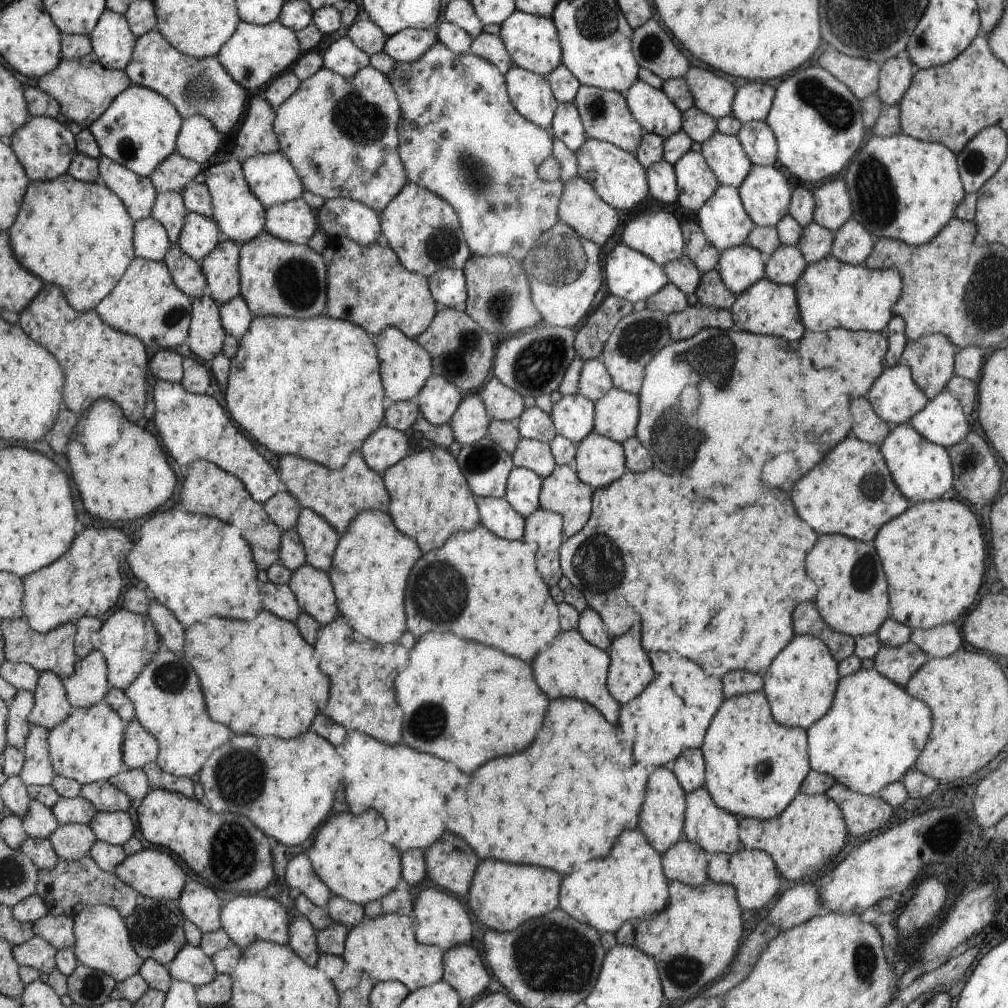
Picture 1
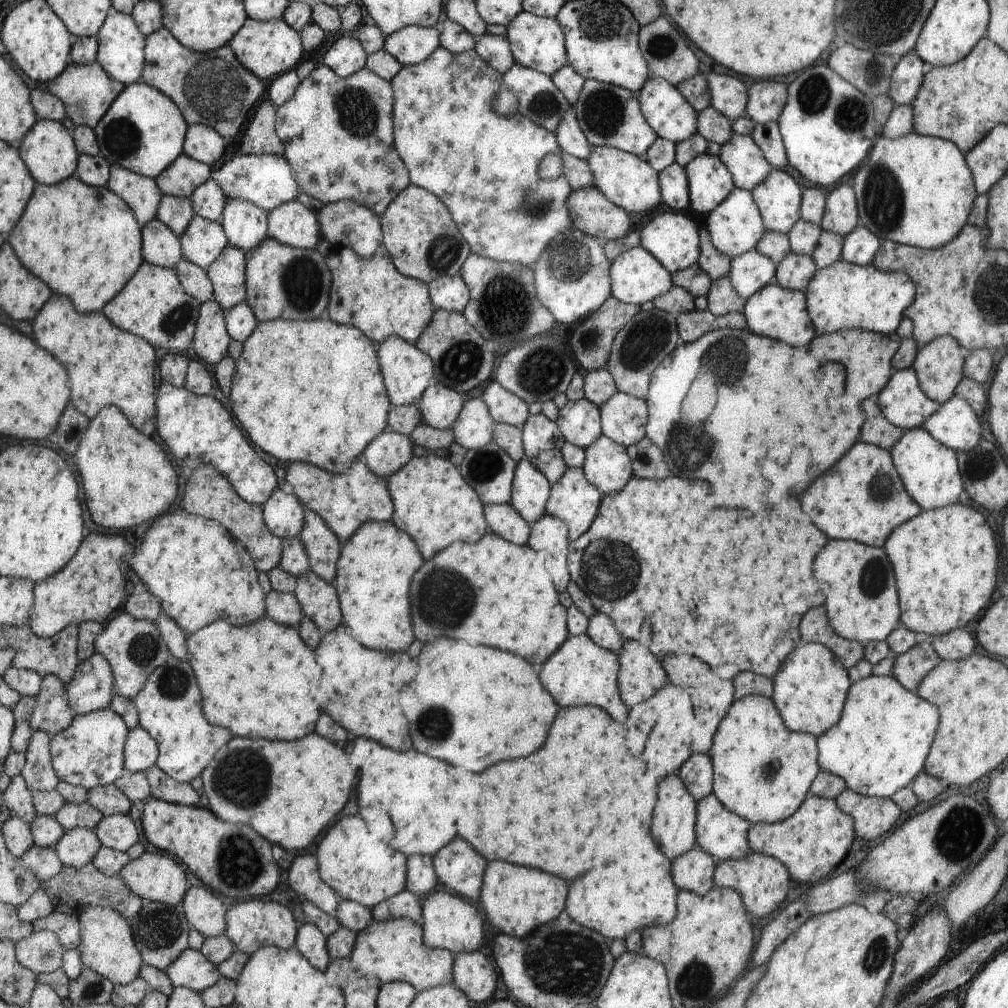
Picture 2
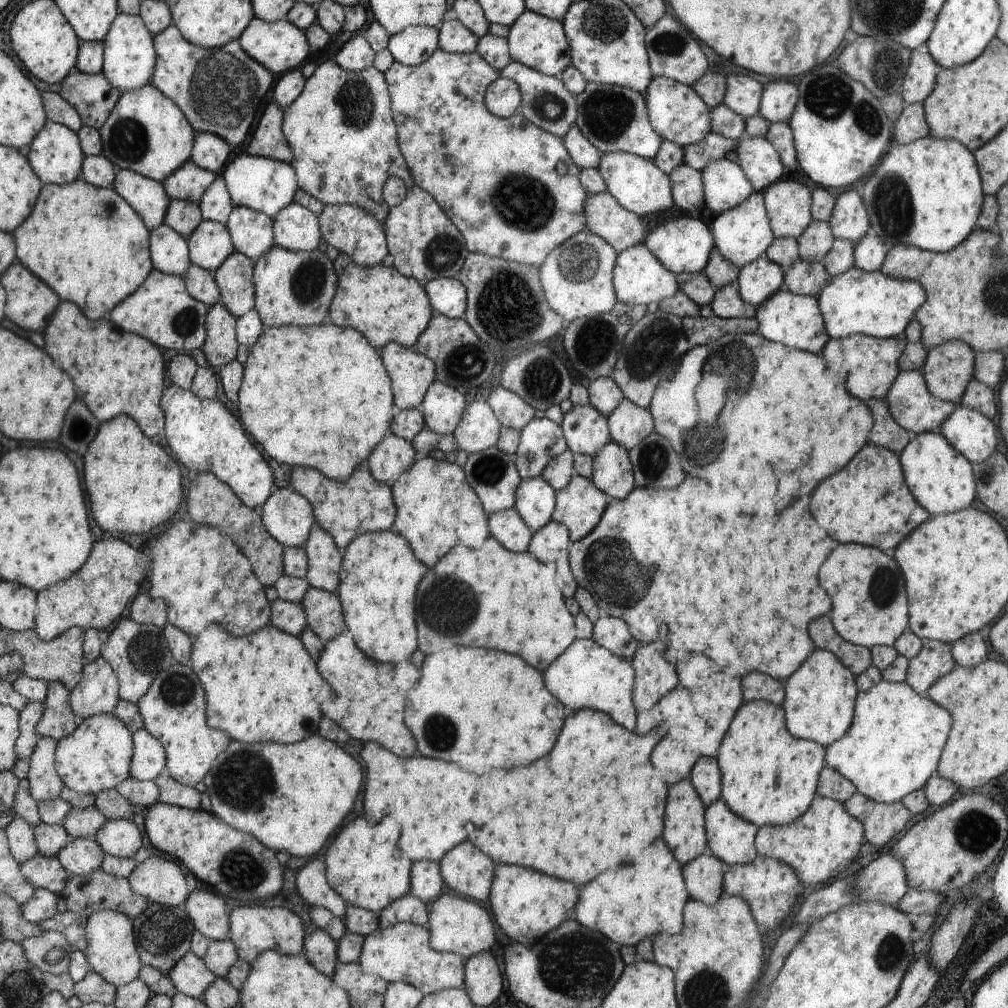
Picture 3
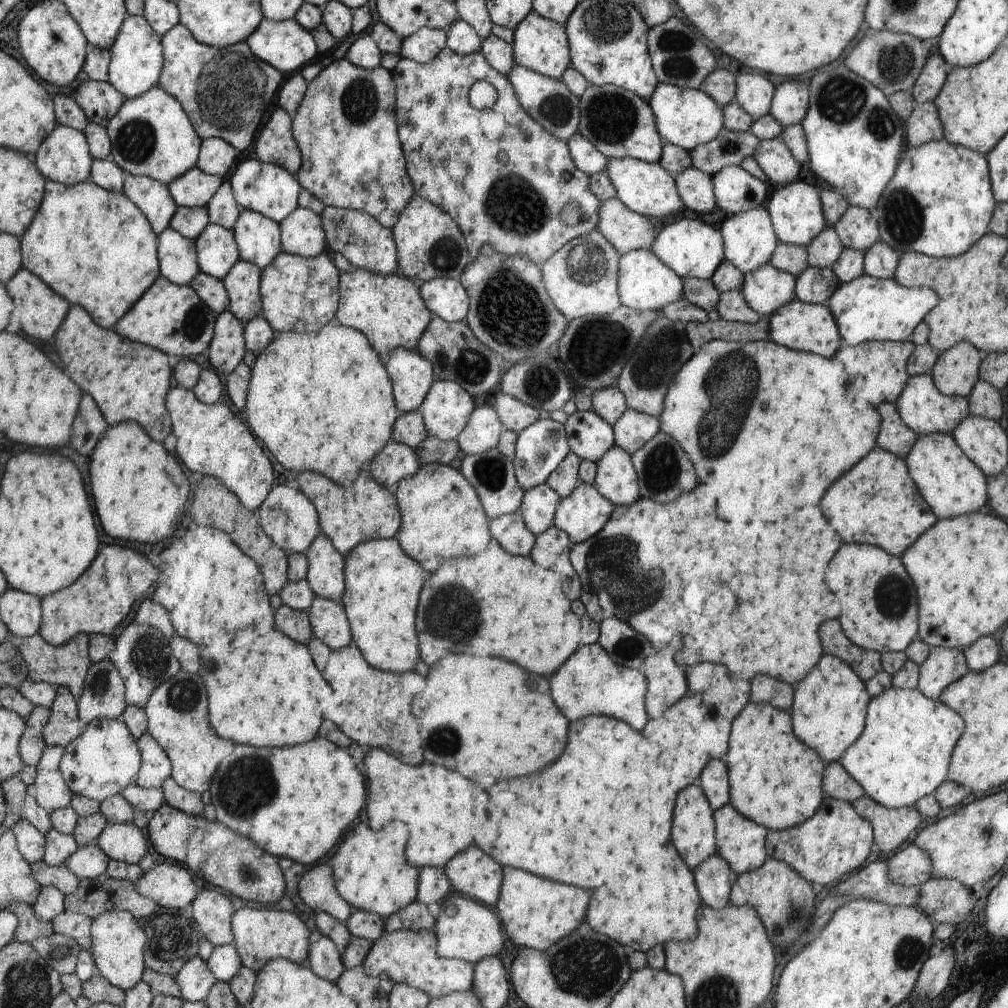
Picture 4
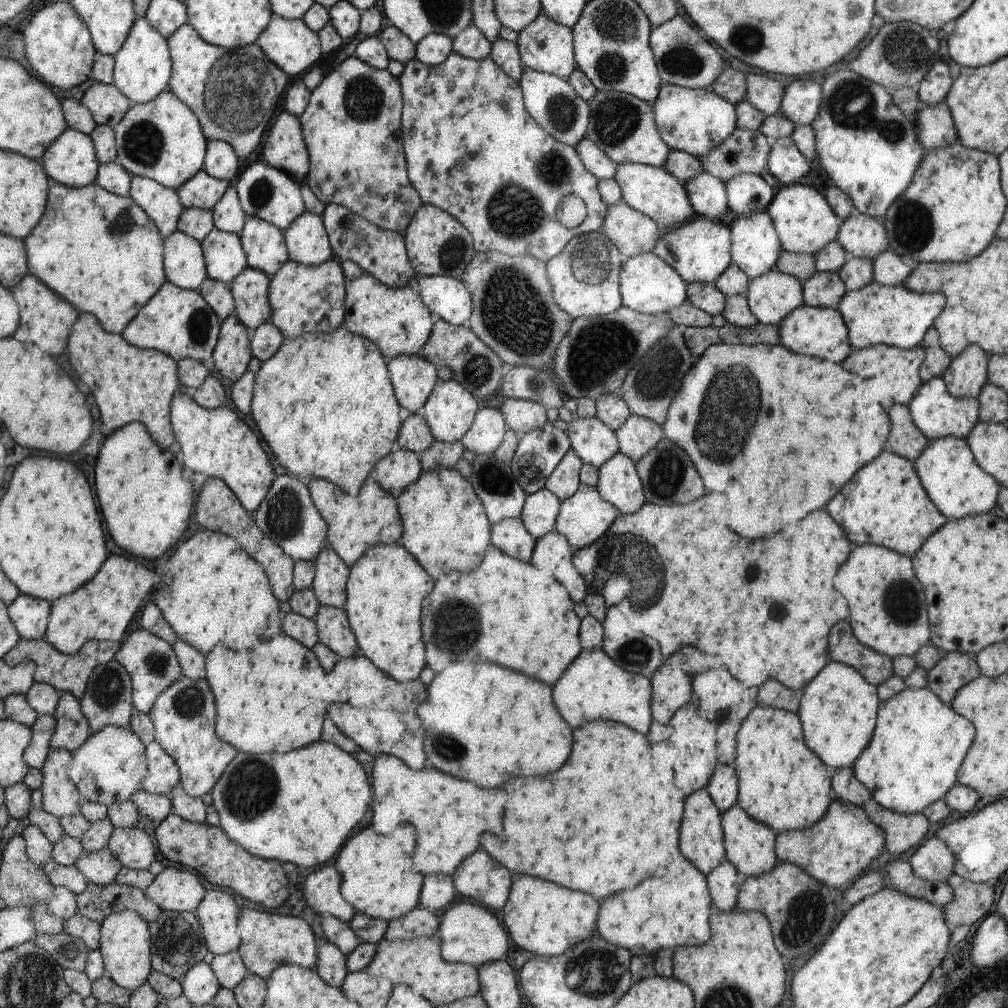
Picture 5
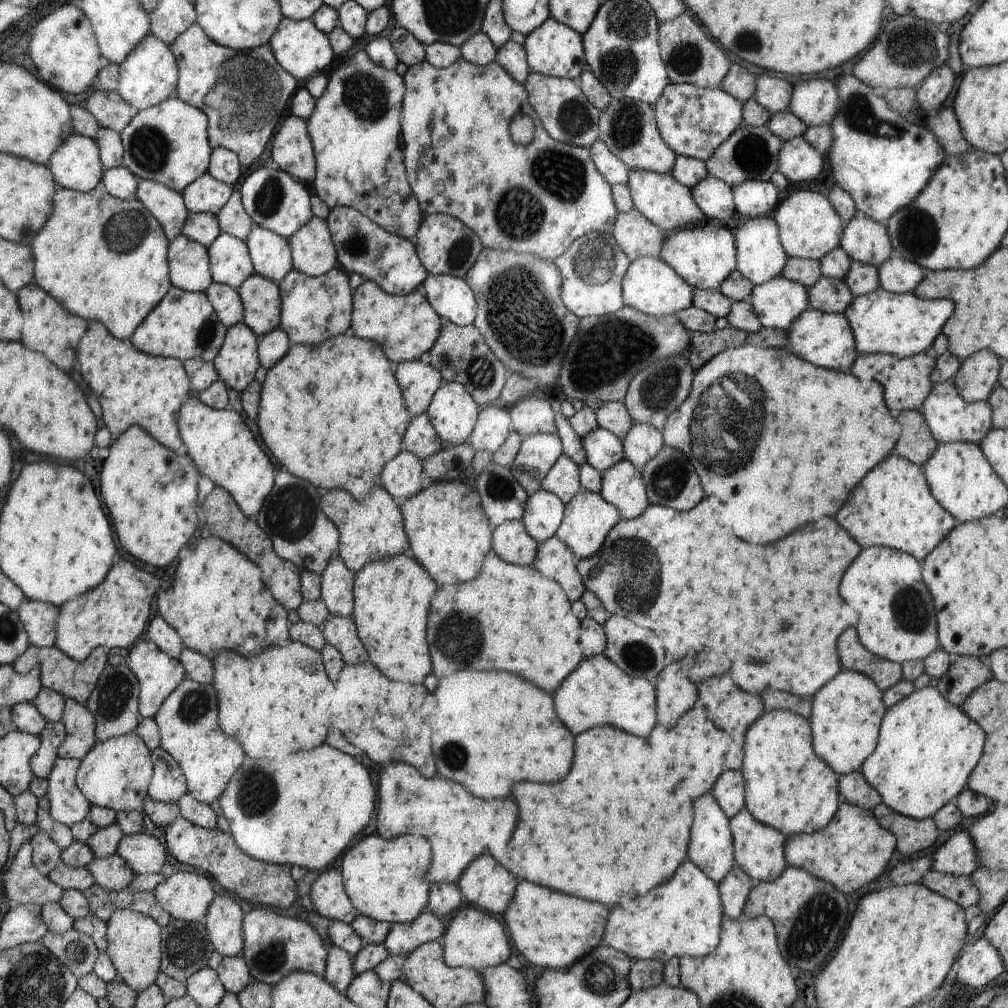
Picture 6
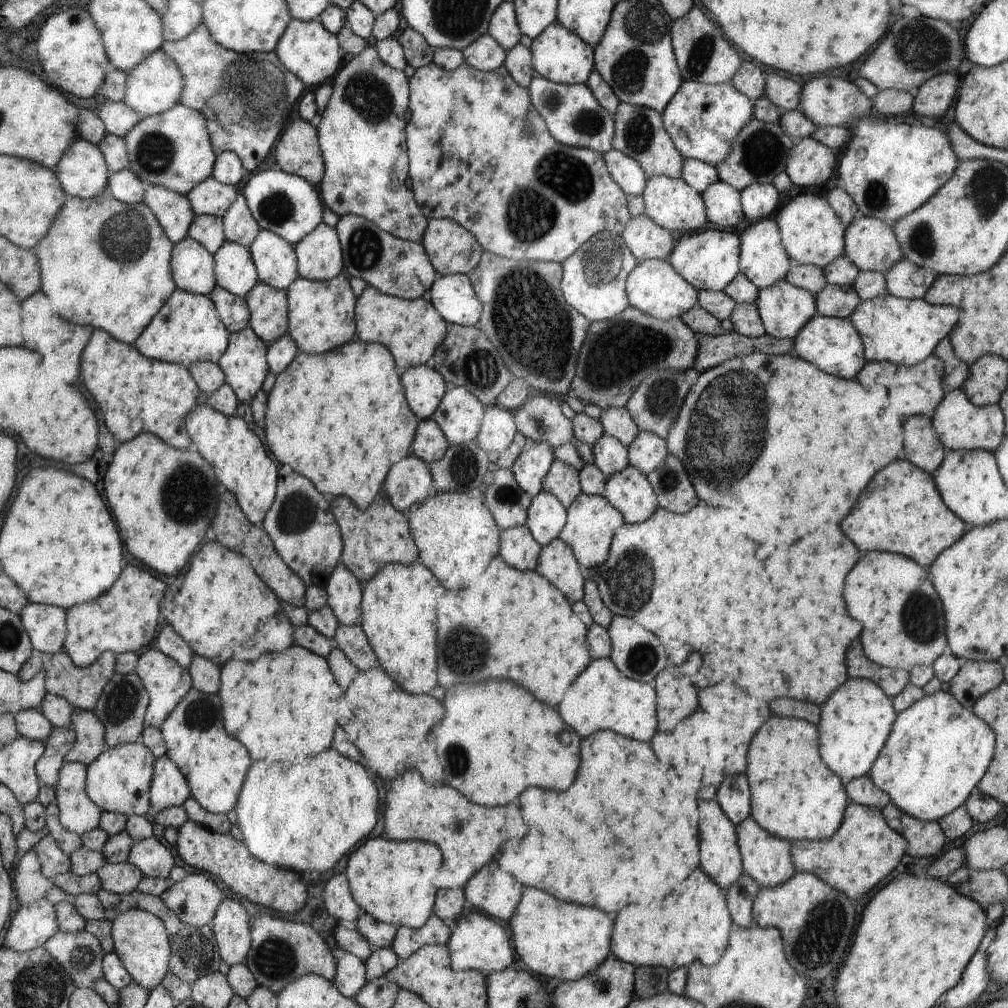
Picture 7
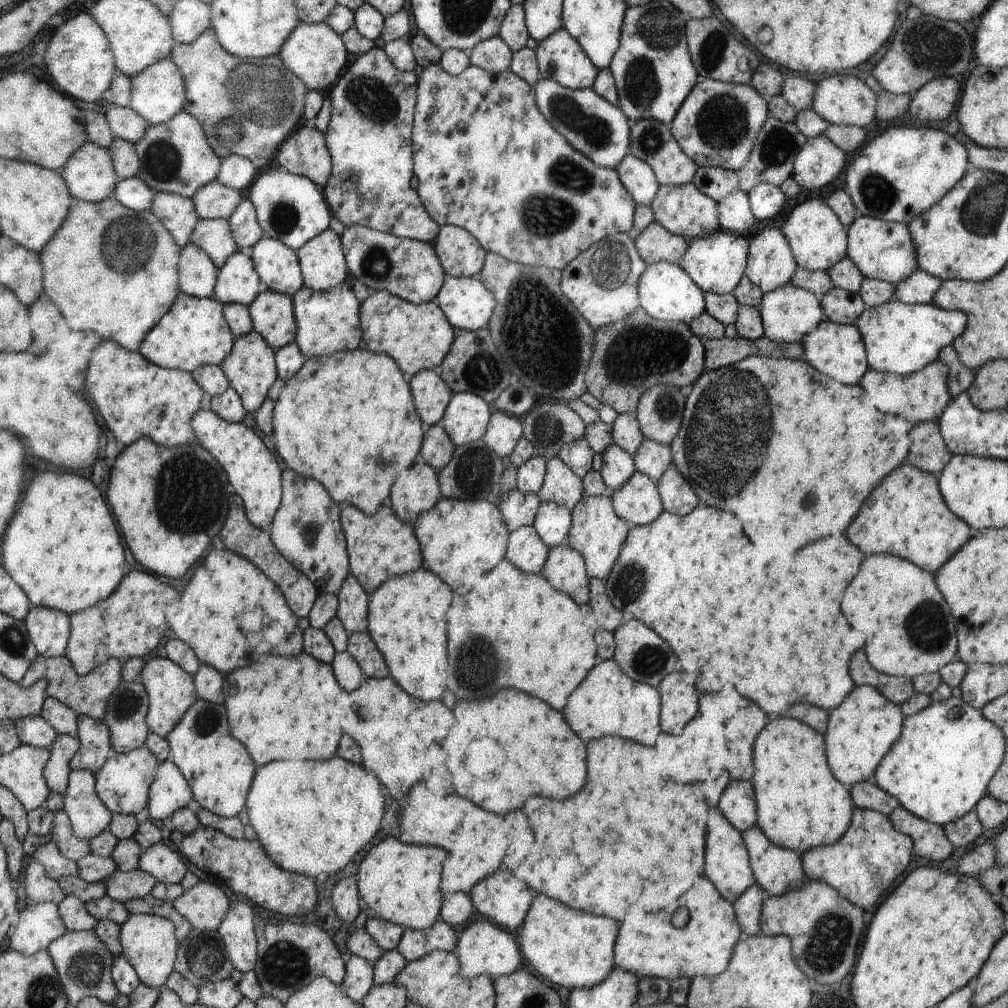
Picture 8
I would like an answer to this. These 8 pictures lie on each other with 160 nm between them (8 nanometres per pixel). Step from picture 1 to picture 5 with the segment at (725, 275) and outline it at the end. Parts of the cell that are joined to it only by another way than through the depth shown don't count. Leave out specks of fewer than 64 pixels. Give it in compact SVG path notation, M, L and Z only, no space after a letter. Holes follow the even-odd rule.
M778 269L751 279L744 295L752 314L767 325L780 326L787 314L804 306L801 281Z

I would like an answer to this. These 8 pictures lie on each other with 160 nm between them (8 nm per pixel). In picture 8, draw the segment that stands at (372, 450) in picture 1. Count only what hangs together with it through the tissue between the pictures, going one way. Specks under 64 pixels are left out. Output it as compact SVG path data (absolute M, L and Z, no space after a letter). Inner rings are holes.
M422 462L395 482L390 507L407 523L413 524L418 516L432 509L441 498L438 471Z

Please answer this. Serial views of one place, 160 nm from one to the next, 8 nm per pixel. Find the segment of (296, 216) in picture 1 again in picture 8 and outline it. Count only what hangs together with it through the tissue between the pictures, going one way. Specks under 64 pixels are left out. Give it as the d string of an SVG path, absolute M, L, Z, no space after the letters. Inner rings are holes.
M327 229L297 251L307 289L326 292L344 284L349 268L342 248L341 237Z

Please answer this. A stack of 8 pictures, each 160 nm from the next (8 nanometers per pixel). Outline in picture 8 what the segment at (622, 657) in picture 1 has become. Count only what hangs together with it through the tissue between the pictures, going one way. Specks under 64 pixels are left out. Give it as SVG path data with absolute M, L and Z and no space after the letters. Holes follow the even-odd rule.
M672 671L657 686L661 693L661 730L666 734L682 734L696 714L698 714L698 692L694 688L694 674Z

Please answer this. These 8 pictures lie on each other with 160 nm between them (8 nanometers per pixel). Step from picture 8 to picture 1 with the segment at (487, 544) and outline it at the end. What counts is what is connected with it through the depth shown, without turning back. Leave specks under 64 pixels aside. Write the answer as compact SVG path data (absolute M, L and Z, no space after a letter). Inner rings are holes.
M433 445L418 452L411 450L381 474L391 500L387 513L395 524L398 522L398 530L406 530L410 538L422 542L422 550L436 550L454 532L474 530L480 524L476 496L468 488L457 458L446 447Z

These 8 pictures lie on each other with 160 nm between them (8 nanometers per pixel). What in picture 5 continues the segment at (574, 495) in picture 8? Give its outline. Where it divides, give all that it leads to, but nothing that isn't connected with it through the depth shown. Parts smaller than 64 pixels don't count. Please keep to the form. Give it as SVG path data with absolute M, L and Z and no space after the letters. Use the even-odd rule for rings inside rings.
M571 448L565 454L564 460L553 470L545 487L552 494L557 494L562 501L572 497L580 488L580 472L583 464L582 459Z

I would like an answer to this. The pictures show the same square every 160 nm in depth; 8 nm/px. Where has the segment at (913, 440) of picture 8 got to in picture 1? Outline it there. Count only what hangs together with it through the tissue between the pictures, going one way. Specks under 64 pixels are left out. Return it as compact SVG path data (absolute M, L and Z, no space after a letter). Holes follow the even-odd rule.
M866 398L852 400L850 408L852 408L852 420L854 420L850 434L862 442L879 445L893 429L891 424L882 420L872 410L872 405Z

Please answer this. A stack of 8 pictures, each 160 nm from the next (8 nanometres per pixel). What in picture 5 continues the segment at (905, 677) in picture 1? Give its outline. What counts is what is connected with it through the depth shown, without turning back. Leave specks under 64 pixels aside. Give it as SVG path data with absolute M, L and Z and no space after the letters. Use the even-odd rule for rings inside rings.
M943 653L938 664L927 672L927 687L943 703L950 705L957 690L980 675L975 658L970 654Z

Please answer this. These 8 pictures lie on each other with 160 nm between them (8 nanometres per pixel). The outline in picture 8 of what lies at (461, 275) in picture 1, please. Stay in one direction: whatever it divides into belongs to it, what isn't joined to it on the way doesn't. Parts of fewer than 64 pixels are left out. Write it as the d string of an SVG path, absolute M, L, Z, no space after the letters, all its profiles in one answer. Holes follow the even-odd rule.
M448 276L433 302L442 302L441 310L455 329L475 331L486 327L498 304L497 296L477 277Z

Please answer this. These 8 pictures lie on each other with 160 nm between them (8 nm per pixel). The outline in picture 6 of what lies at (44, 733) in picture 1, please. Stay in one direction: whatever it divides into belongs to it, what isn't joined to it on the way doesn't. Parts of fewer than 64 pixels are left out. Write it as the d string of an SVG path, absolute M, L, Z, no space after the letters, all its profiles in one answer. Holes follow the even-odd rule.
M60 758L54 762L47 778L47 791L50 810L59 823L71 827L88 817L92 804L76 786L76 773L81 759Z

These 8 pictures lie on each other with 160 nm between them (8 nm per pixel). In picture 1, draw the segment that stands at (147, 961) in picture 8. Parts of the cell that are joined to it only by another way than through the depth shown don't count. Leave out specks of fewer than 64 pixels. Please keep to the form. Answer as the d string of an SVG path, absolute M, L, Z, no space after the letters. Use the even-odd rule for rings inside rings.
M108 905L86 906L73 917L73 921L75 943L72 949L80 963L92 970L103 972L116 982L126 980L140 972L144 960L132 948L124 916L114 907Z

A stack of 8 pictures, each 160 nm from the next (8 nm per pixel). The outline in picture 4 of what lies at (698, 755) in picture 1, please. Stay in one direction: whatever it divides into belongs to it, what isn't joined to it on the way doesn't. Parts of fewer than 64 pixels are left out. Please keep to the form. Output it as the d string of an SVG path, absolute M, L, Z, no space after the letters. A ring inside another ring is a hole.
M722 759L710 760L703 766L698 786L712 807L712 810L722 808L730 800L730 785L726 763Z

